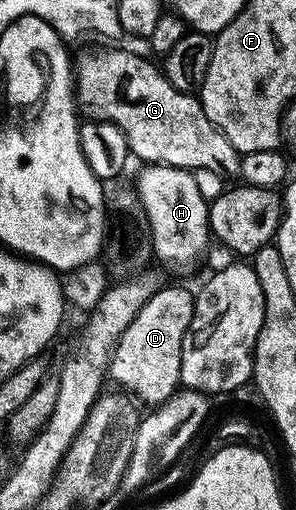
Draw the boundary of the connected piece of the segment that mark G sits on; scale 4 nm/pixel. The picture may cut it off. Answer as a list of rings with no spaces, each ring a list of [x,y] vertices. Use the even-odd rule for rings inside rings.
[[[118,46],[76,56],[76,100],[81,111],[95,120],[113,118],[124,130],[131,153],[146,164],[168,161],[177,168],[216,170],[223,177],[237,177],[242,156],[204,114],[201,99],[176,90],[144,57],[114,47]]]

